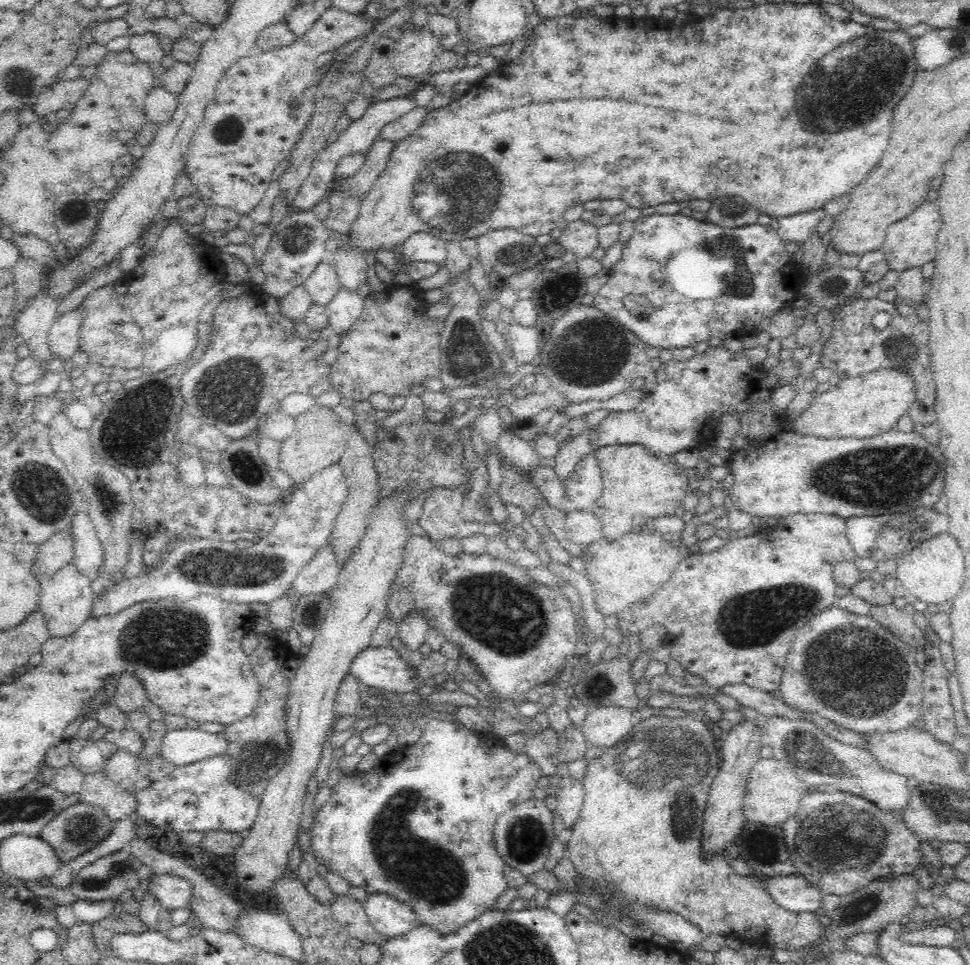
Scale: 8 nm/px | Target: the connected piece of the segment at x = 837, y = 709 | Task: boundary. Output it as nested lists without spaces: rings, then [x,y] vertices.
[[[832,605],[830,608],[821,610],[816,613],[812,619],[803,622],[801,628],[797,630],[791,642],[787,657],[785,669],[781,676],[779,692],[785,703],[794,710],[803,710],[810,714],[819,714],[822,718],[826,718],[830,722],[843,726],[852,732],[858,734],[870,734],[870,732],[898,732],[898,730],[906,730],[910,726],[920,725],[919,720],[923,713],[923,670],[918,667],[916,659],[914,659],[914,650],[910,645],[906,644],[900,637],[897,637],[892,631],[883,627],[871,615],[857,615],[844,609]]]

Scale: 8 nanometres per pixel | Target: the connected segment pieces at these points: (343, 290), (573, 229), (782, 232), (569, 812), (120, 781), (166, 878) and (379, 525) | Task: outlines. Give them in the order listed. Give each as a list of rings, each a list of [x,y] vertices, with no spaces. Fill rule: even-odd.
[[[340,287],[338,294],[325,306],[329,325],[338,336],[352,330],[364,310],[364,299],[346,287]]]
[[[582,219],[565,222],[557,241],[578,258],[592,257],[592,252],[599,246],[598,225]]]
[[[814,209],[787,217],[773,218],[769,224],[784,242],[802,243],[825,217],[825,209]]]
[[[572,776],[562,778],[558,788],[554,790],[554,797],[558,803],[556,812],[562,817],[566,829],[572,828],[582,812],[585,789],[582,780],[576,780]]]
[[[116,748],[114,754],[110,754],[108,762],[104,768],[106,777],[114,784],[126,789],[128,793],[134,795],[136,782],[139,780],[138,757],[123,748]]]
[[[156,875],[147,890],[153,892],[164,910],[170,912],[177,908],[189,908],[192,887],[188,880],[172,875]]]
[[[404,488],[391,497],[380,497],[373,506],[363,537],[358,542],[352,556],[345,562],[341,573],[338,575],[336,585],[329,592],[330,606],[321,629],[318,630],[316,638],[310,645],[310,650],[303,656],[297,673],[289,688],[289,697],[286,704],[286,734],[290,741],[290,756],[282,766],[278,775],[270,780],[268,787],[260,798],[257,820],[240,844],[241,848],[236,851],[236,876],[238,882],[252,892],[260,893],[264,890],[270,893],[274,881],[277,881],[288,867],[288,860],[297,840],[297,831],[300,830],[301,817],[303,815],[304,798],[310,779],[314,777],[318,762],[321,758],[322,747],[326,741],[332,719],[335,716],[335,698],[338,685],[349,673],[350,663],[353,658],[365,648],[370,647],[372,633],[385,618],[388,612],[388,600],[396,572],[402,562],[402,548],[406,546],[406,540],[411,534],[408,531],[408,521],[402,516],[402,512],[408,504],[408,490]]]

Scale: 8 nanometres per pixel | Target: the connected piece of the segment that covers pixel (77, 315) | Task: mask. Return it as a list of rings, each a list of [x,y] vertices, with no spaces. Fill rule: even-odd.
[[[80,306],[54,320],[48,332],[48,345],[54,358],[62,358],[66,362],[76,354],[82,320]]]

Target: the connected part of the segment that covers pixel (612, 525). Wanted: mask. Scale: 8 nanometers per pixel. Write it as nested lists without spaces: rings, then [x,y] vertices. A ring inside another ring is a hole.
[[[640,444],[602,446],[597,448],[594,455],[599,464],[603,488],[600,498],[594,502],[592,512],[600,521],[603,536],[608,540],[616,540],[630,531],[638,532],[640,528],[646,528],[644,524],[652,524],[655,518],[674,516],[689,490],[688,475],[675,463],[673,457],[658,457]]]

